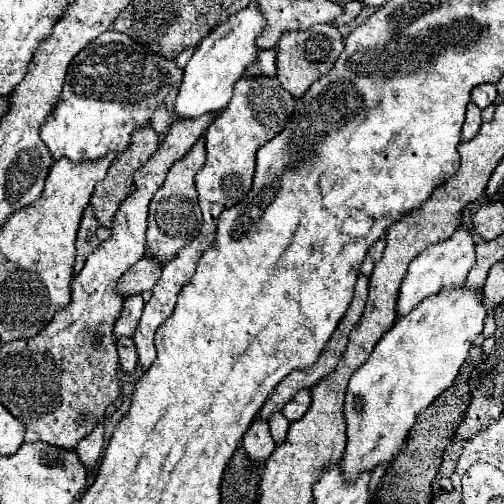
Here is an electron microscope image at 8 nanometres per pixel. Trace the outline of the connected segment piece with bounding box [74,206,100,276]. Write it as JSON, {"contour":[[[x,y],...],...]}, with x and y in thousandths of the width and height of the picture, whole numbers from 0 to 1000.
{"contour":[[[175,409],[171,421],[167,421],[159,456],[155,456],[155,472],[151,472],[151,496],[155,496],[155,504],[151,504],[151,520],[147,520],[147,548],[159,544],[159,536],[163,536],[167,520],[171,520],[171,508],[183,504],[198,488],[198,476],[190,472],[194,448],[198,448],[198,440],[190,437],[183,409]]]}

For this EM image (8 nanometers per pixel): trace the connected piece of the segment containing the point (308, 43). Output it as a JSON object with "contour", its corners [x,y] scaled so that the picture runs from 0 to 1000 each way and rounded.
{"contour":[[[627,48],[611,60],[579,60],[563,63],[544,91],[548,99],[548,155],[563,179],[571,179],[583,194],[595,194],[627,155],[647,147],[683,95],[679,67],[655,48]]]}

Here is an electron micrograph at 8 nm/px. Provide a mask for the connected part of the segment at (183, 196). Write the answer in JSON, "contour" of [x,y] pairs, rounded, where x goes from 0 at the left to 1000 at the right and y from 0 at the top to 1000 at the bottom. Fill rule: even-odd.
{"contour":[[[405,270],[377,294],[365,313],[345,321],[337,333],[321,373],[306,385],[294,409],[294,500],[302,512],[329,524],[357,492],[373,488],[397,460],[401,448],[401,425],[393,409],[393,385],[385,373],[385,349],[409,321],[409,298],[405,298]]]}

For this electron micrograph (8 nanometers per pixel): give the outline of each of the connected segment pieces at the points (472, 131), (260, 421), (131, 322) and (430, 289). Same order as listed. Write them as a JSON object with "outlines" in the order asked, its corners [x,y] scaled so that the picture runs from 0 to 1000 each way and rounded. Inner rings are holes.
{"outlines":[[[[933,202],[929,206],[929,218],[925,218],[925,242],[921,242],[921,254],[917,254],[917,278],[937,278],[948,258],[952,258],[952,246],[956,246],[956,234],[952,234],[952,214]]],[[[508,829],[492,857],[484,861],[480,869],[480,885],[488,893],[488,901],[500,909],[500,913],[528,913],[540,893],[548,889],[540,865],[536,865],[536,853],[532,853],[532,837],[524,829]]],[[[270,583],[270,587],[250,587],[246,591],[246,611],[242,611],[242,623],[238,631],[230,635],[226,643],[226,671],[242,671],[242,667],[262,667],[270,647],[274,647],[274,635],[282,627],[282,587]]],[[[905,456],[889,476],[869,480],[861,488],[849,488],[833,508],[821,512],[821,520],[810,532],[810,544],[794,567],[794,587],[790,587],[790,607],[786,619],[794,627],[810,623],[813,615],[821,615],[841,591],[869,583],[873,571],[897,571],[897,567],[913,567],[921,563],[933,532],[944,520],[944,500],[940,500],[940,472],[933,456]]]]}

